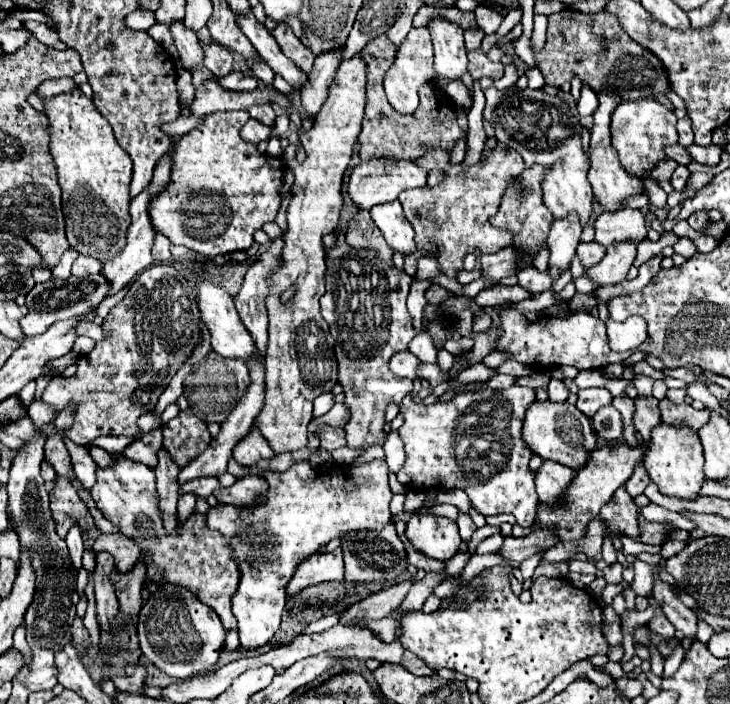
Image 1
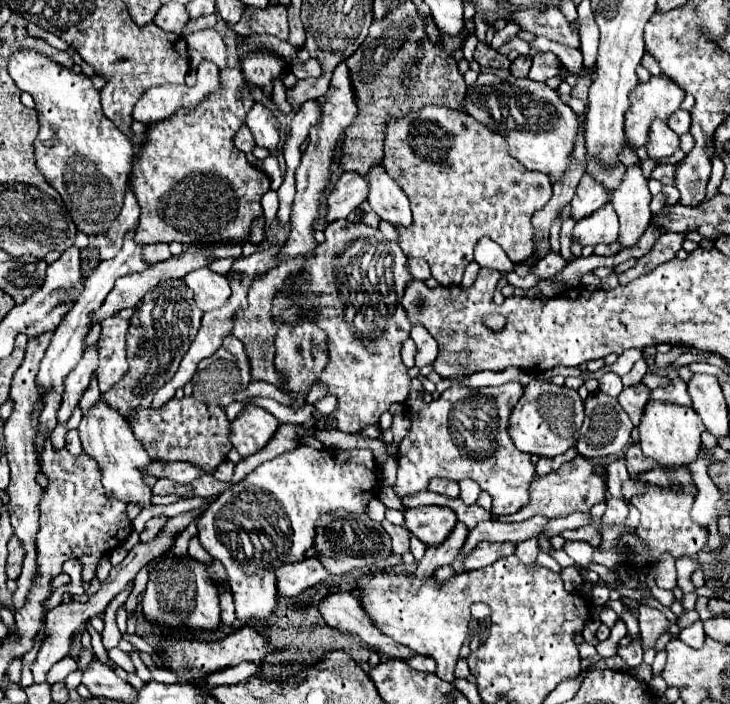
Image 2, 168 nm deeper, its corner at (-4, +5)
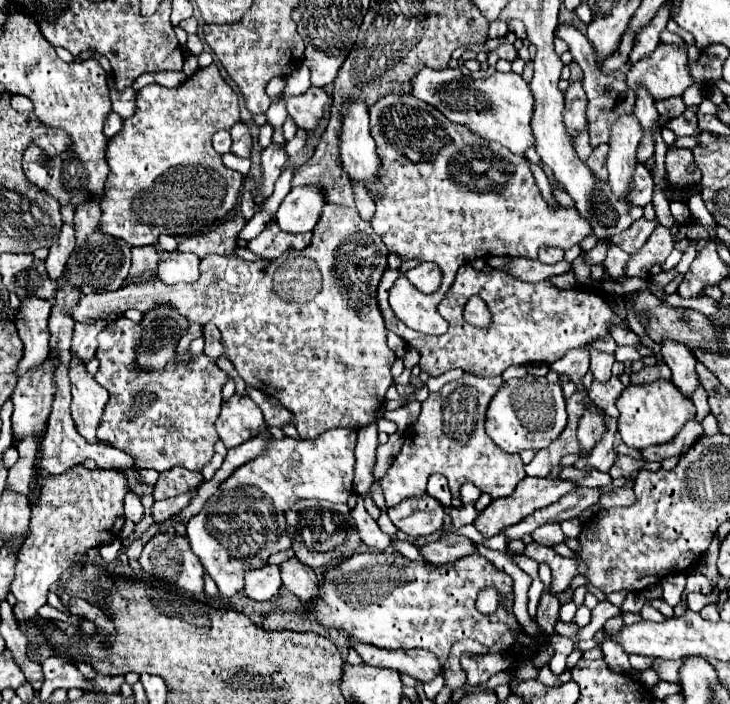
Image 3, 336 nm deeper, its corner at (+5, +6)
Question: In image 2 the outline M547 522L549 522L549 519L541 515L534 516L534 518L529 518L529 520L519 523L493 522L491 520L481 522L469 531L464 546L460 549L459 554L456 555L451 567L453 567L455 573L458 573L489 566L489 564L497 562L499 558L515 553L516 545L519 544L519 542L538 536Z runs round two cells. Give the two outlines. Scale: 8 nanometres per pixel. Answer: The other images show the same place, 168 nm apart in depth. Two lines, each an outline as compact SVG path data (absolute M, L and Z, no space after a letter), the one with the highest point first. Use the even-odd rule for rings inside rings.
M541 515L519 523L493 522L491 520L481 522L469 531L464 546L460 549L459 554L456 555L451 567L453 567L455 573L464 572L462 562L478 543L484 541L493 543L509 542L517 545L519 542L538 536L547 522L549 522L549 519Z
M484 541L474 546L474 550L466 555L462 565L464 571L477 570L497 562L499 558L509 556L516 551L516 545L509 542L493 543Z

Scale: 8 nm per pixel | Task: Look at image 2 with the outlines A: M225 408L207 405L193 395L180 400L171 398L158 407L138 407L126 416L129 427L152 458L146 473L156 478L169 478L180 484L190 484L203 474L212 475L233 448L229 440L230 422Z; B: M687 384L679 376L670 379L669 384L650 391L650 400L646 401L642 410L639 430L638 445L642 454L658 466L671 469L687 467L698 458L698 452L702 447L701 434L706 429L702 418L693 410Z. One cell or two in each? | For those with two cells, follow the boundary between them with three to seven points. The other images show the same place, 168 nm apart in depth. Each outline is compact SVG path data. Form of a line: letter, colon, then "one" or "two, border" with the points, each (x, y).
A: two, border (152, 460), (187, 461), (197, 466), (204, 473)
B: two, border (650, 399), (672, 401), (691, 407)

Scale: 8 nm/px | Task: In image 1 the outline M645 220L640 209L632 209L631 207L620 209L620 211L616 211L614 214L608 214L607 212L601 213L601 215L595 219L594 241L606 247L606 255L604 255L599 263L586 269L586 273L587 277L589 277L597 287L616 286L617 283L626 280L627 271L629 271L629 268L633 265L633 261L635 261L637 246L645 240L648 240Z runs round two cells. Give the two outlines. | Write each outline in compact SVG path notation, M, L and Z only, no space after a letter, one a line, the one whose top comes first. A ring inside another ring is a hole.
M631 207L620 209L614 214L601 213L594 222L594 241L606 248L622 242L632 242L638 246L648 240L645 220L640 209Z
M632 242L616 243L606 248L603 259L586 269L587 277L599 288L624 282L627 271L635 261L636 251L637 246Z

